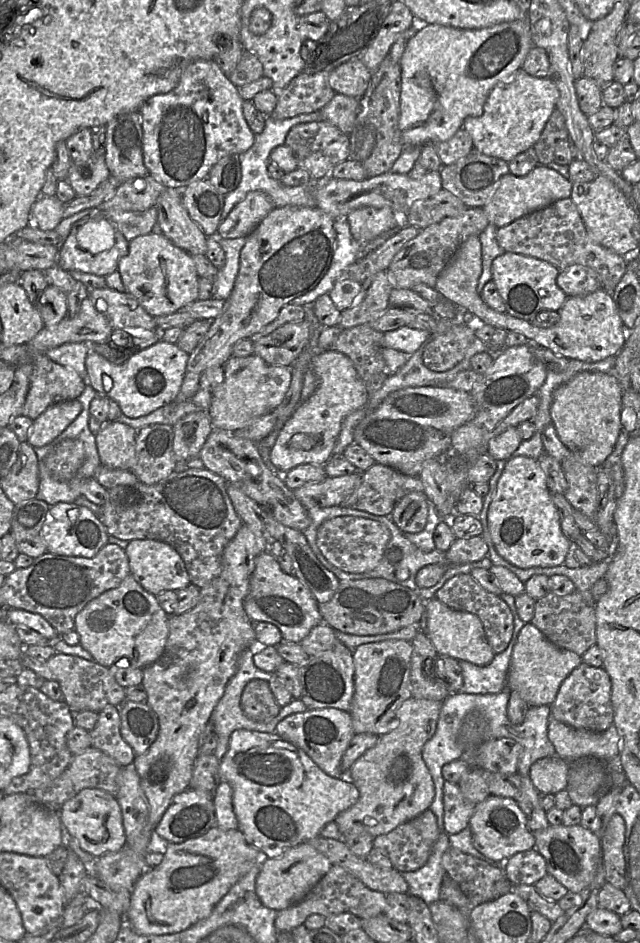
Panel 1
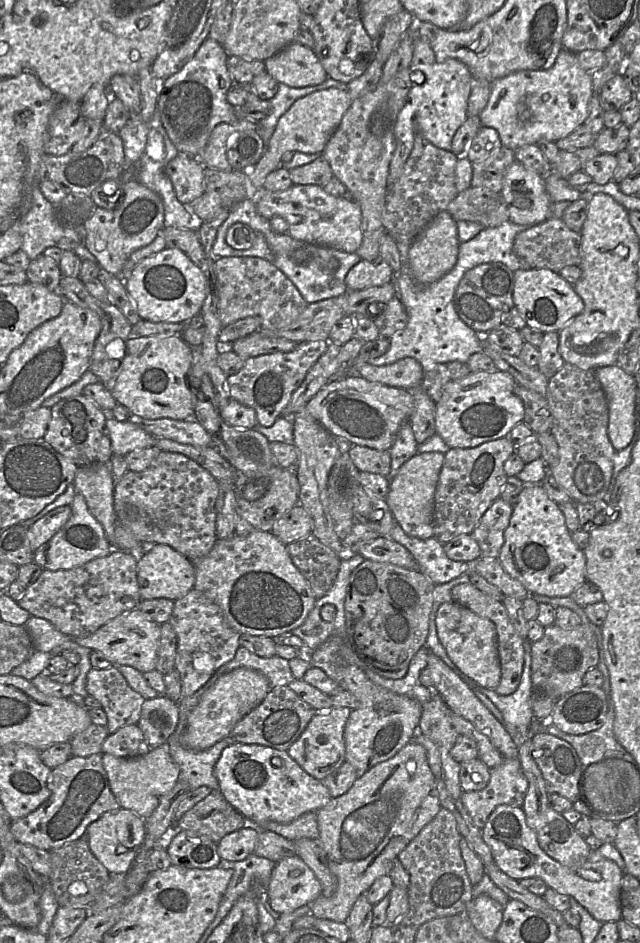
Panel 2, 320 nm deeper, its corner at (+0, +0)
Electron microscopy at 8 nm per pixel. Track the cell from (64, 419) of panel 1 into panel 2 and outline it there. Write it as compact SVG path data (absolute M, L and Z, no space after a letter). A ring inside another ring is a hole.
M77 492L70 505L71 516L66 524L45 544L34 552L34 560L43 570L70 570L107 556L112 551L102 525L91 514L84 497Z

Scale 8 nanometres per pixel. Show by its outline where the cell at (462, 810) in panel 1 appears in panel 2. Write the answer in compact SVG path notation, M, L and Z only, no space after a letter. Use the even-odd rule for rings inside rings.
M503 758L496 768L490 769L491 775L488 784L479 791L462 792L461 801L475 826L483 829L489 815L499 805L521 807L528 789L528 780L523 773L519 758Z

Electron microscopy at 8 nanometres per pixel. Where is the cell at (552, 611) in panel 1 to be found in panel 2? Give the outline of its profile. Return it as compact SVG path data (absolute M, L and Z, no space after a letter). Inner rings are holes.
M555 623L545 627L543 637L532 644L531 681L536 691L559 699L583 684L585 673L598 665L597 641L594 632L581 623L573 629L563 629Z

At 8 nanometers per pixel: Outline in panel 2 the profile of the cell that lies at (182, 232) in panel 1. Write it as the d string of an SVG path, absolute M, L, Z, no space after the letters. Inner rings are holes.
M179 153L165 167L177 199L191 207L204 192L205 167L198 160L185 153Z

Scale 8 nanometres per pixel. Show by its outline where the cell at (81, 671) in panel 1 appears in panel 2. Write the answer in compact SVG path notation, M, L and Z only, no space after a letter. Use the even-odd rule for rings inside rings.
M118 666L92 667L87 674L86 690L104 710L109 734L139 722L145 699L130 687Z

